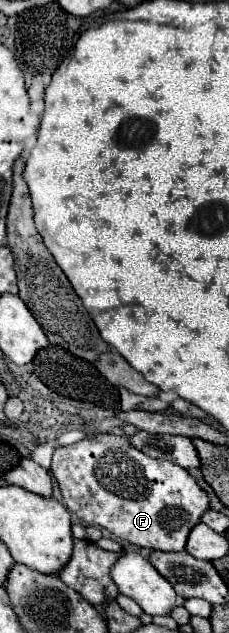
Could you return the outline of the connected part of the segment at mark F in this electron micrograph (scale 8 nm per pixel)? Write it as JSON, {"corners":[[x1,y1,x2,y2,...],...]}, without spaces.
{"corners":[[95,433,93,439,87,437,75,445,55,449,51,473,59,483,63,503,85,525,99,525,113,533,117,539,137,547,149,547,157,551,183,551,187,535,201,521,201,515,209,509,209,495,197,485,187,469,145,455,143,451,135,449,125,435]]}

